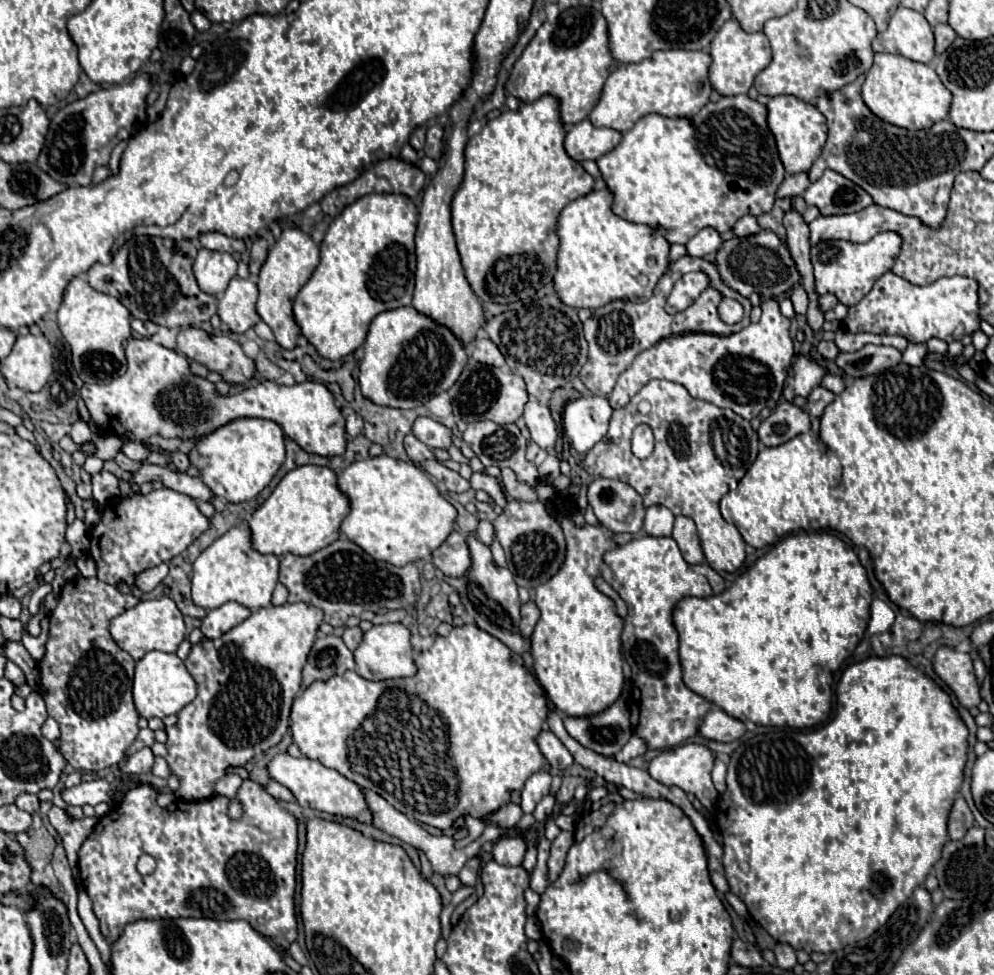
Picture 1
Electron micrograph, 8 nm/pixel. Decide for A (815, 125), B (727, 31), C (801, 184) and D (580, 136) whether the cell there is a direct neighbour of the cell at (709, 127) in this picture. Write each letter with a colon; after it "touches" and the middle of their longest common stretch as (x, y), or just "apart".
A: touches (774, 141)
B: touches (734, 95)
C: touches (778, 186)
D: touches (610, 150)

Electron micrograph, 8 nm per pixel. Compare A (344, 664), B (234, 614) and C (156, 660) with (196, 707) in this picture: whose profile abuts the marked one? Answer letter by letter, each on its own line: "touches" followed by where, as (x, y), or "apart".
A: touches (306, 661)
B: touches (233, 626)
C: touches (195, 686)

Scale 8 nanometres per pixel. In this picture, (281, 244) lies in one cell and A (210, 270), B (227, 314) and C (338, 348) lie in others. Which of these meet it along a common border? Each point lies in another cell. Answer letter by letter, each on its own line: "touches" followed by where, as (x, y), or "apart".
A: apart
B: touches (256, 300)
C: touches (300, 289)

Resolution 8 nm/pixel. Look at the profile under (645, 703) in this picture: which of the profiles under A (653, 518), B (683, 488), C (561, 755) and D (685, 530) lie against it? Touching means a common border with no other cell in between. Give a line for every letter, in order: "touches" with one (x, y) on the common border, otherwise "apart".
A: touches (655, 536)
B: touches (713, 568)
C: apart
D: touches (682, 553)

